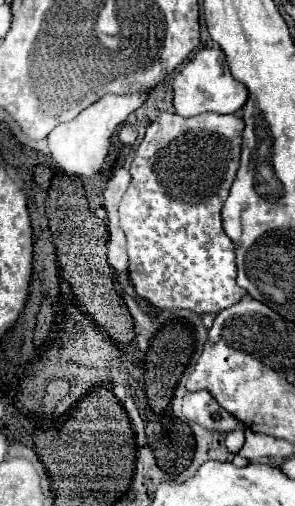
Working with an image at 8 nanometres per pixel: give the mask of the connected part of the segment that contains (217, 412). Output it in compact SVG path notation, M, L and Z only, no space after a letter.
M187 392L183 398L182 413L186 419L197 422L215 432L227 432L227 428L245 428L239 420L229 416L209 392Z

